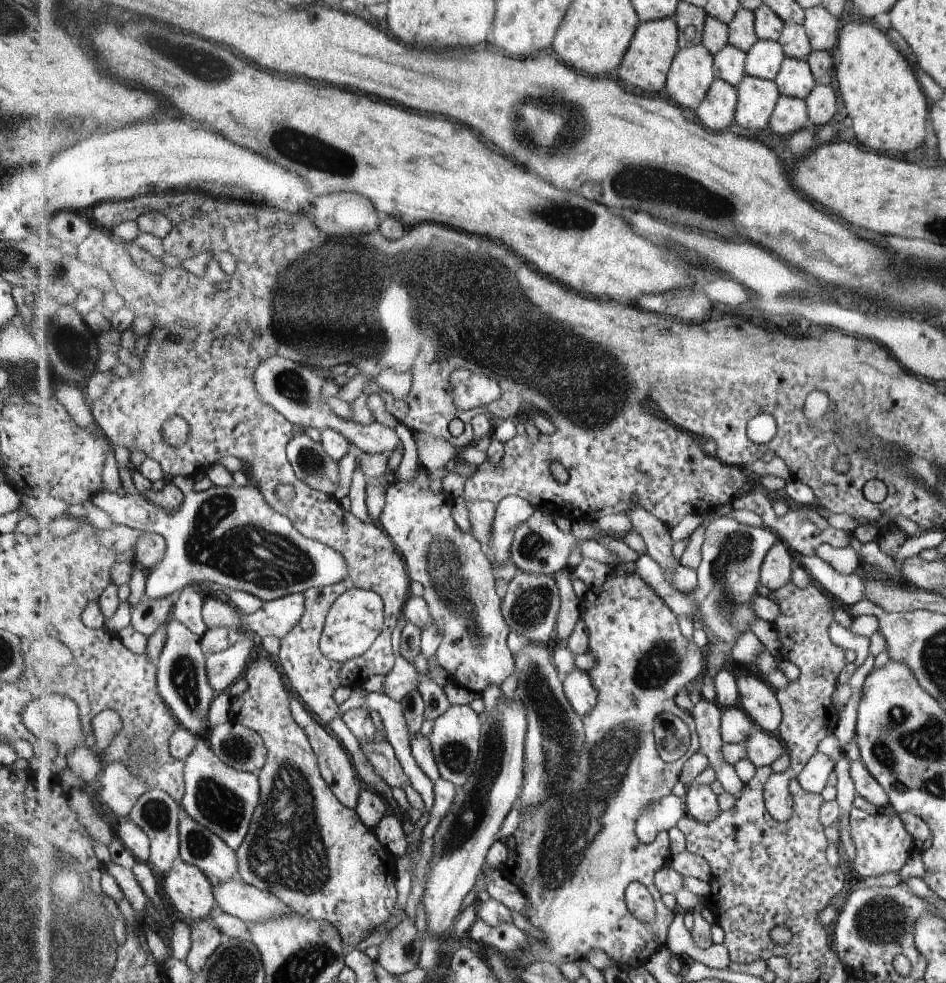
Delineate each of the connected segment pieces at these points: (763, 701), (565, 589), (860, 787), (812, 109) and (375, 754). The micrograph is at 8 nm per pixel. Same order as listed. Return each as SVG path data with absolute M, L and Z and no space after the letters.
M752 675L738 678L740 706L754 720L758 728L777 734L782 723L783 711L778 694L767 680Z
M567 570L557 573L555 577L562 598L556 626L556 642L565 644L573 634L576 624L582 618L582 601L577 598L577 594L573 590L573 582L569 579L570 576Z
M863 760L850 761L850 771L856 784L859 797L865 801L877 805L881 810L889 803L889 795L883 790L883 786L871 774Z
M815 85L813 92L806 98L808 113L813 126L827 126L833 122L839 110L839 98L829 85Z
M388 740L376 743L365 742L363 746L375 772L387 782L390 788L401 789L404 784L410 783L397 758L394 746Z

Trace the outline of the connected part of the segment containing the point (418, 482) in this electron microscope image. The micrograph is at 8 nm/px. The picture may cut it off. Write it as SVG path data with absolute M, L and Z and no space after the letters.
M424 467L421 468L423 471L419 471L419 474L415 478L409 480L395 480L387 488L386 494L386 505L379 518L380 526L386 531L386 533L394 539L394 543L398 547L398 550L402 553L403 558L405 558L407 569L409 570L410 577L415 582L420 582L423 584L425 591L424 599L428 602L430 611L432 612L433 620L435 624L439 625L444 632L444 639L441 646L436 652L436 661L441 665L450 675L454 674L456 681L459 685L468 688L476 693L485 692L485 688L489 688L491 684L502 685L509 676L516 672L516 662L514 660L514 654L508 645L508 638L510 636L510 626L506 623L506 618L503 614L502 609L502 597L498 593L498 586L496 585L496 578L494 573L494 565L490 561L490 558L483 552L482 544L479 543L473 535L467 534L457 526L457 522L453 520L453 501L445 491L441 490L438 494L431 492L429 488L429 483L433 478L427 472Z

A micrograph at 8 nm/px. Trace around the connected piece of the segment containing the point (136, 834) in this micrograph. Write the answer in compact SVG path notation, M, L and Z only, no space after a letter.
M130 818L120 821L119 825L117 836L128 848L130 861L149 862L152 844L146 830Z

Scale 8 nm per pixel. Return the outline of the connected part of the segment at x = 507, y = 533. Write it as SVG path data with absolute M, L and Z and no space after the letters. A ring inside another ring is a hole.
M521 495L506 496L498 504L494 522L493 550L501 562L507 562L512 555L512 544L517 529L533 516L537 509Z

